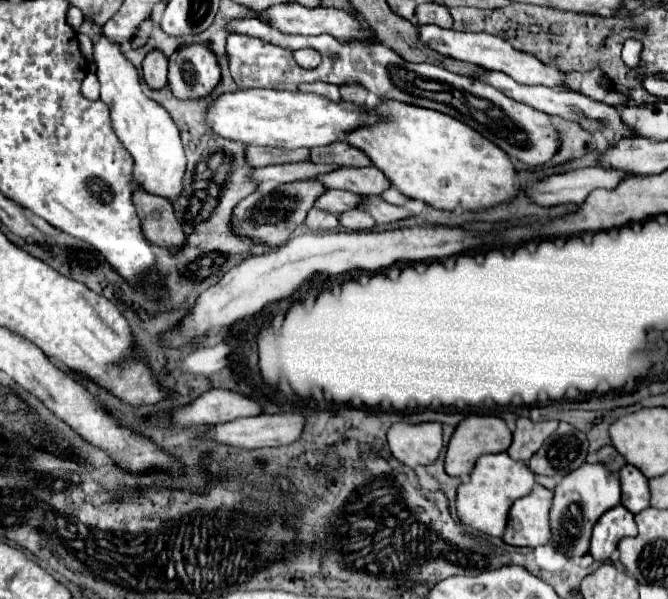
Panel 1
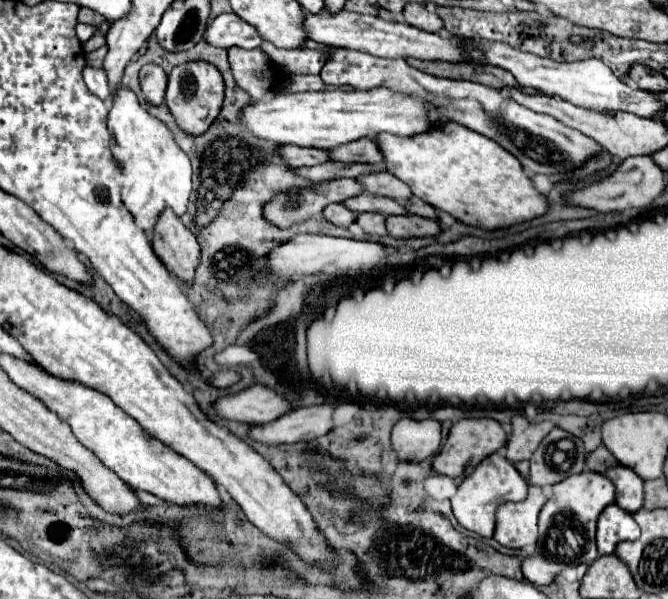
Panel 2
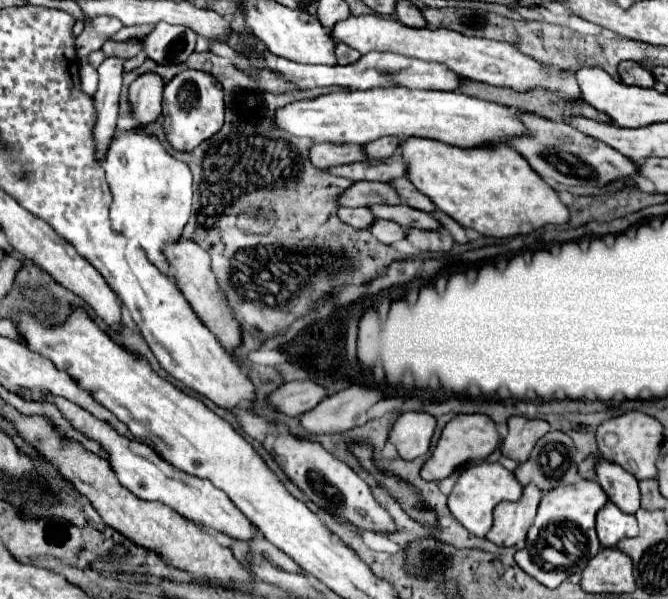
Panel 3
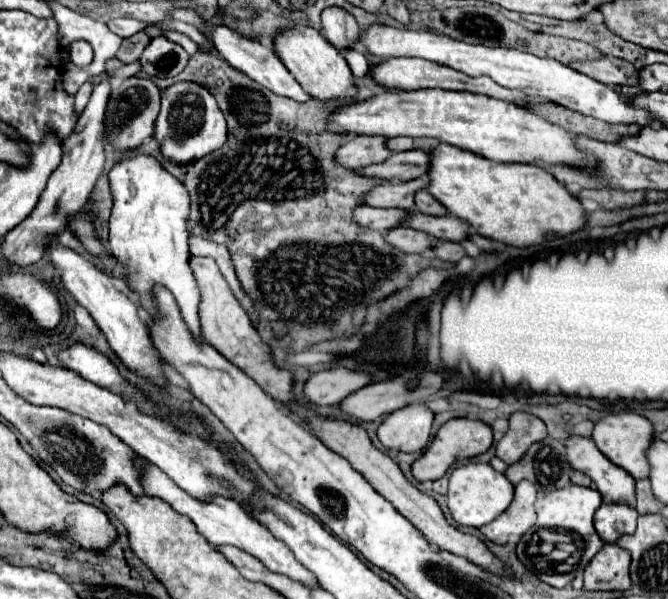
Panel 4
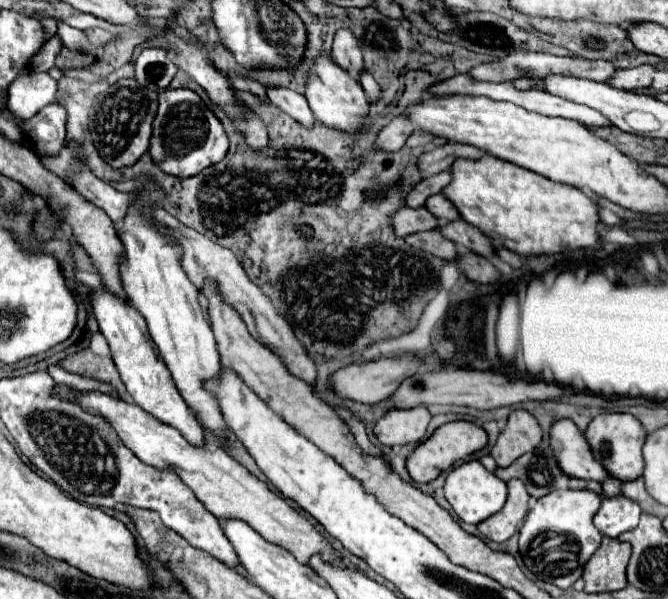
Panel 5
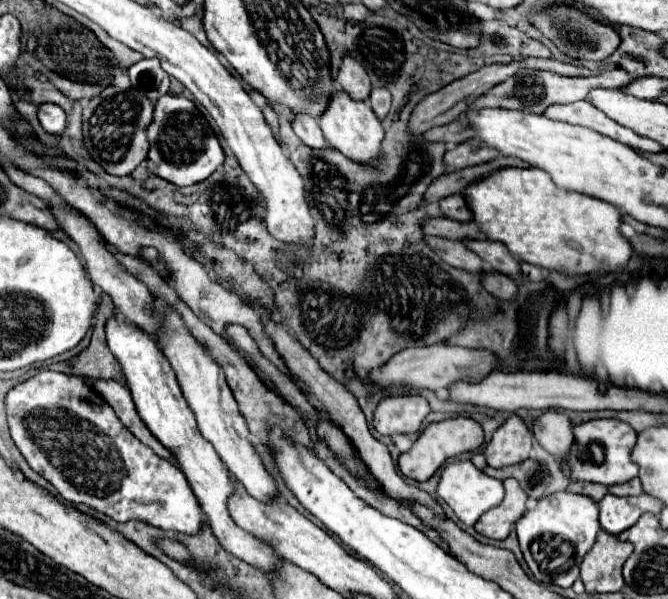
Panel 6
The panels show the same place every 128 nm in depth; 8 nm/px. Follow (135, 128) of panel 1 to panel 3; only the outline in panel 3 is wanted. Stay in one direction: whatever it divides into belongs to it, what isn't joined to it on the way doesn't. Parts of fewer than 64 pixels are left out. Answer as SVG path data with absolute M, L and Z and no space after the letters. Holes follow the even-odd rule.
M126 130L112 140L104 162L104 172L114 198L110 206L112 230L138 242L148 260L162 274L174 278L164 248L182 236L182 230L190 218L190 168L172 158L154 136L144 136L144 130Z

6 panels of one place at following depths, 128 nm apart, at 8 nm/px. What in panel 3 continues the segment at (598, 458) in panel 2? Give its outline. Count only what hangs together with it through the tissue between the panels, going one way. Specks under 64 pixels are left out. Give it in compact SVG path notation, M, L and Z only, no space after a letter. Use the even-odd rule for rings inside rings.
M592 456L590 458L586 458L586 460L582 460L580 464L578 464L578 472L580 472L580 478L584 478L584 480L596 480L596 474L594 474L594 464L592 464L594 460L592 460Z

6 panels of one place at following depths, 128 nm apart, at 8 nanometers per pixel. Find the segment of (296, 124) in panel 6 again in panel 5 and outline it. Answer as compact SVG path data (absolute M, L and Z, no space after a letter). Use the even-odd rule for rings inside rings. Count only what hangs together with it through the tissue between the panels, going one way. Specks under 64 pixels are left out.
M272 88L272 90L268 90L268 98L270 98L272 104L276 104L288 116L292 116L300 126L312 128L316 124L316 120L312 116L312 110L308 108L308 102L302 94L292 92L288 88Z

